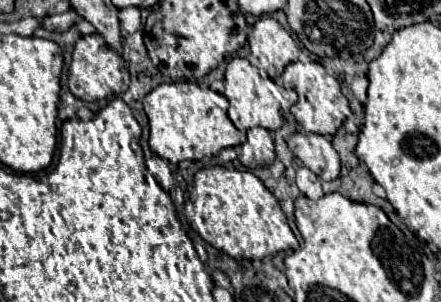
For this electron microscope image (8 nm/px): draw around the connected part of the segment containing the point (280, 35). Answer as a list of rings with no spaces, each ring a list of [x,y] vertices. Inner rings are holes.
[[[263,16],[255,22],[249,34],[249,46],[259,68],[263,68],[271,80],[277,80],[289,62],[299,61],[303,51],[291,34],[271,16]]]

